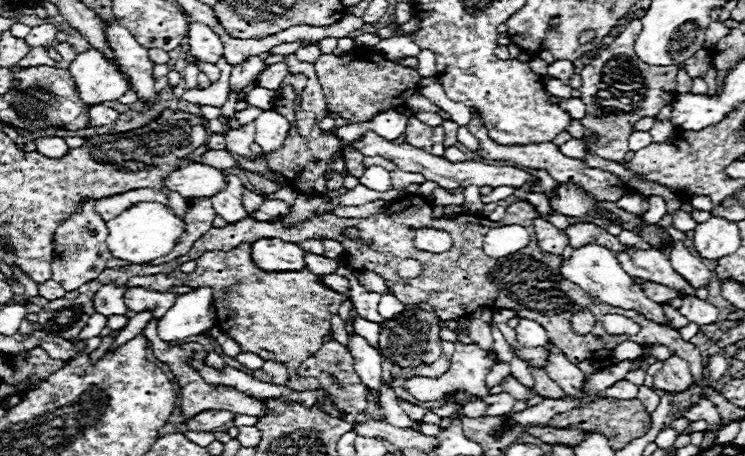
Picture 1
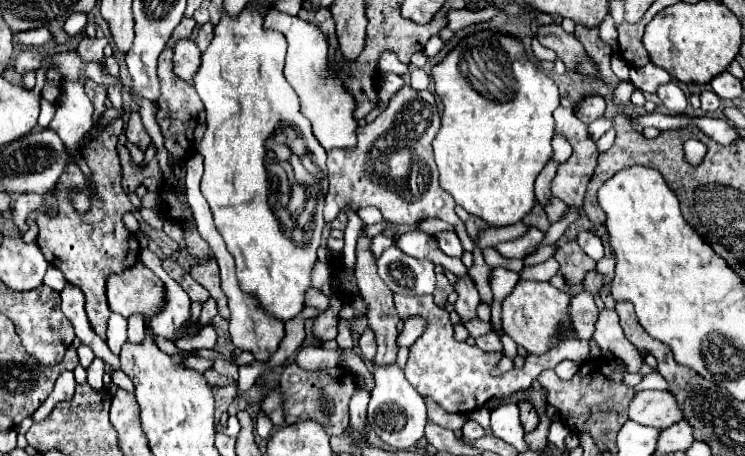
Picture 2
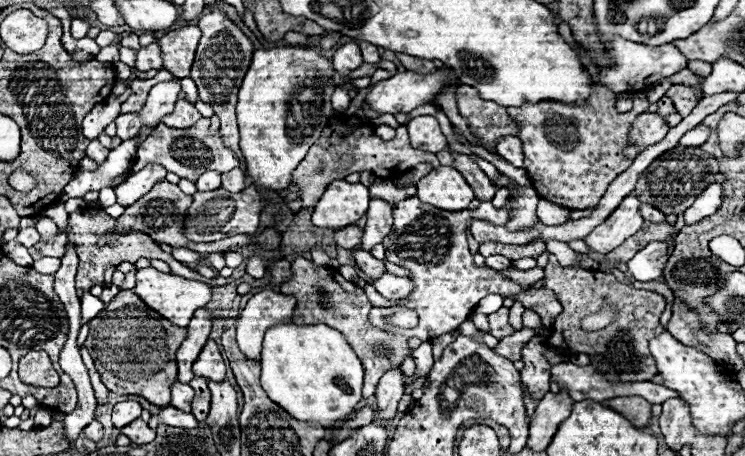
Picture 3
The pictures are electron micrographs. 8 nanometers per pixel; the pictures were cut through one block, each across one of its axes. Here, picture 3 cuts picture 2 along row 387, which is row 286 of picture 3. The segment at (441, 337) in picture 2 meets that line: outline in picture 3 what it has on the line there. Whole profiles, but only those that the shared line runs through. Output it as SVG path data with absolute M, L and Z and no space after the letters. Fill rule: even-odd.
M410 196L394 206L394 226L392 232L384 238L386 260L404 266L410 270L410 278L416 286L420 286L420 294L410 294L405 304L380 308L373 307L369 314L373 326L389 333L400 336L416 336L420 340L432 340L440 334L446 334L458 328L476 308L476 304L490 292L502 296L516 296L528 290L526 284L512 282L504 272L496 272L492 268L478 268L474 266L472 252L468 250L466 242L466 226L474 219L481 219L492 224L506 224L510 206L495 208L491 201L482 202L475 210L462 210L462 212L448 212L436 206L420 202L416 196ZM401 308L412 308L418 312L420 322L416 328L388 328L382 324L383 319L395 314Z

